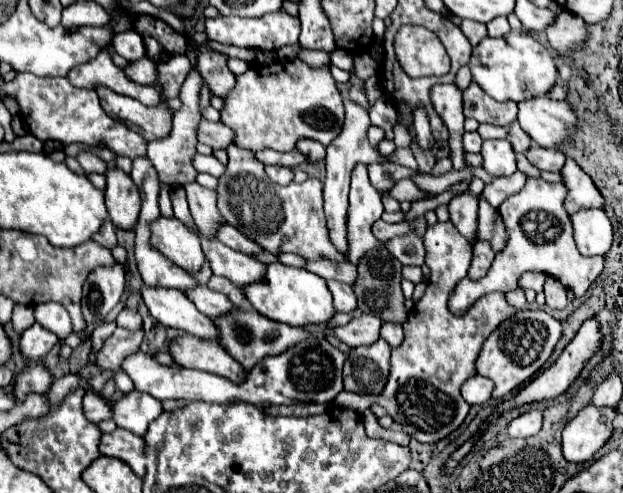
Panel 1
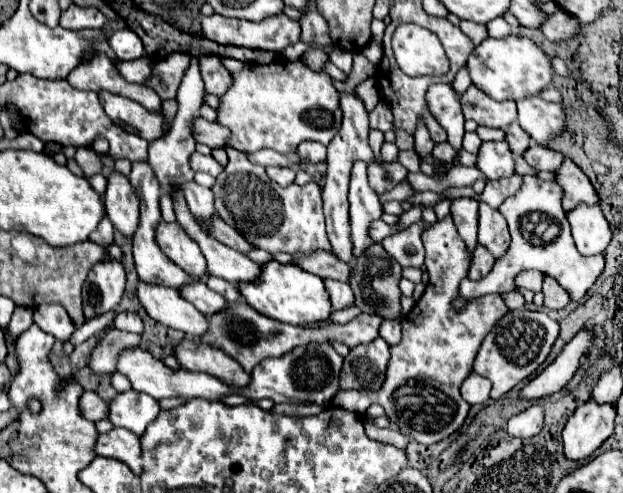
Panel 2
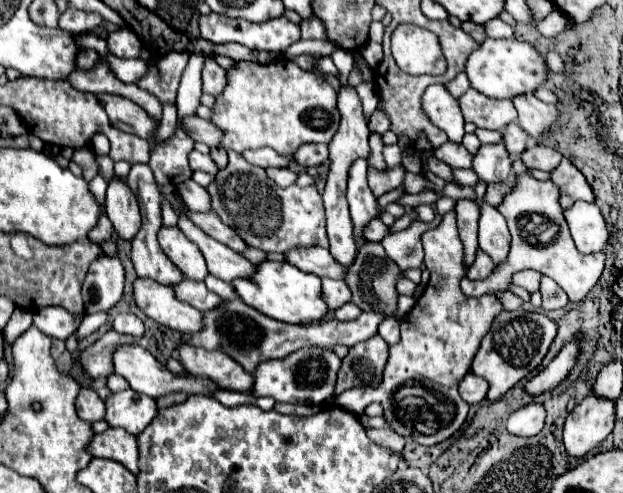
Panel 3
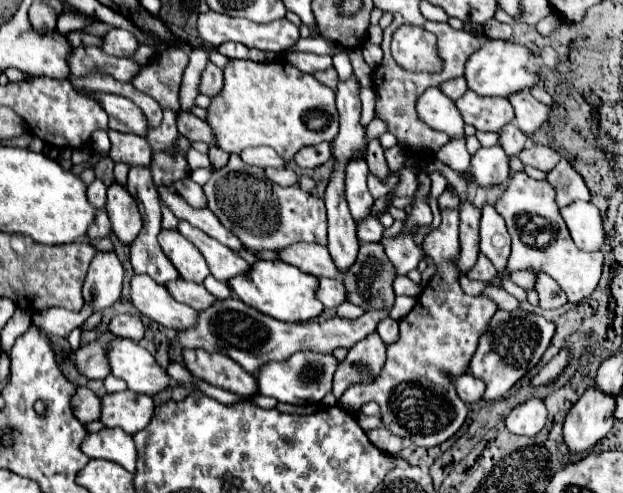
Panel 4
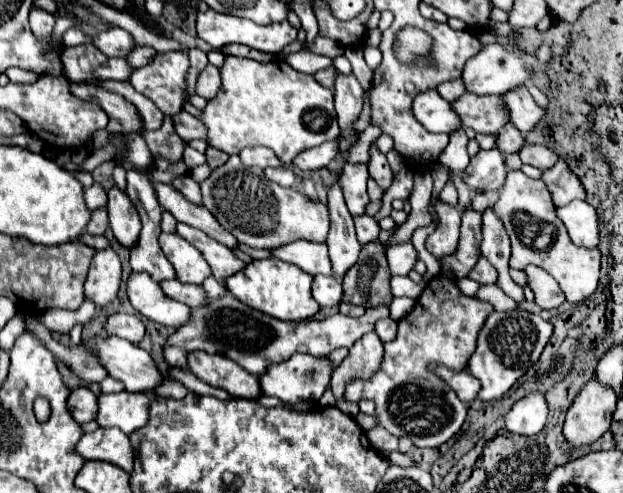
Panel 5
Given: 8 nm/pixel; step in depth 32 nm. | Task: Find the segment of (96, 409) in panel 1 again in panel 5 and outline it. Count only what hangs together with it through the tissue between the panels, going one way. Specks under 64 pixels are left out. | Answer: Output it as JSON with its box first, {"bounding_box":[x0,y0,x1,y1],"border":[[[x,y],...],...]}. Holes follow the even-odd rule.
{"bounding_box":[68,388,96,424],"border":[[[76,388],[68,396],[68,410],[78,424],[94,420],[96,414],[96,396],[88,388]]]}

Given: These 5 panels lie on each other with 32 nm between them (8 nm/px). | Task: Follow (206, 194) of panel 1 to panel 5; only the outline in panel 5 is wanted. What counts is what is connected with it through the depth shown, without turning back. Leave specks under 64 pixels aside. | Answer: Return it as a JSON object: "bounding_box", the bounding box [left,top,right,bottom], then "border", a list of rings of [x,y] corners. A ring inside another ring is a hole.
{"bounding_box":[172,174,200,204],"border":[[[184,174],[184,176],[176,176],[172,180],[172,186],[182,192],[184,196],[188,196],[188,200],[192,200],[194,204],[200,204],[200,186],[190,178],[190,174]]]}

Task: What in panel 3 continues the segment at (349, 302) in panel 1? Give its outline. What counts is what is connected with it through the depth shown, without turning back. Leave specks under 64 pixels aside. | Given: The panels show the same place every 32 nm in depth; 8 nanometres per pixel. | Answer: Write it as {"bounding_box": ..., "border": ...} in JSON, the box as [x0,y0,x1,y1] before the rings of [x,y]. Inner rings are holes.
{"bounding_box":[322,278,350,310],"border":[[[322,278],[322,298],[330,310],[340,308],[342,304],[350,302],[350,292],[344,280],[332,280],[332,278]]]}

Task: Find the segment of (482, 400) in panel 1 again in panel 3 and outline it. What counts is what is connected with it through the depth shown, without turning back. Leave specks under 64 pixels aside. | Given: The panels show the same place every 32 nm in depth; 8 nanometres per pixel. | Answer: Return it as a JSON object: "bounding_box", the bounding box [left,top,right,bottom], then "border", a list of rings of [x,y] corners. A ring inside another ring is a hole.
{"bounding_box":[458,372,488,404],"border":[[[470,372],[462,378],[462,382],[458,384],[458,392],[462,396],[462,400],[466,400],[468,404],[478,404],[482,400],[486,400],[486,392],[488,392],[488,382],[480,380],[478,376],[472,376]]]}

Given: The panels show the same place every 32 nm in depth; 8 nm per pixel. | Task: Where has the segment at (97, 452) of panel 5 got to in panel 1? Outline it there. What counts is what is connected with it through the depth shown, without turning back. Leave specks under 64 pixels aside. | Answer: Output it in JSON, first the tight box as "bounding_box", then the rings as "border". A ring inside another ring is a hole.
{"bounding_box":[98,428,146,476],"border":[[[116,428],[110,434],[104,434],[100,438],[98,450],[102,456],[112,456],[118,460],[124,460],[136,476],[146,474],[144,466],[144,438],[136,436],[124,428]]]}

